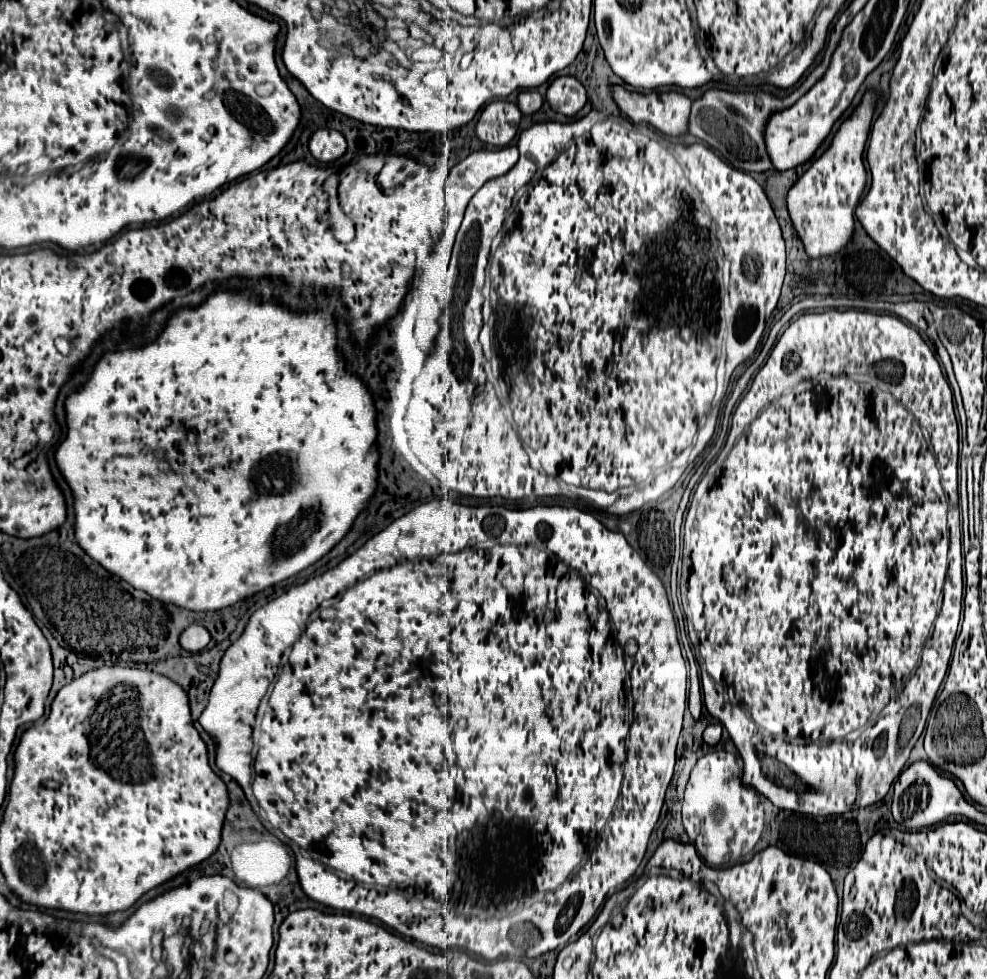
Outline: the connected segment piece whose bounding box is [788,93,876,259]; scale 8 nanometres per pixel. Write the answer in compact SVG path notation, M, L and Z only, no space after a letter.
M872 93L864 95L862 105L856 107L850 119L840 125L840 131L834 135L830 149L822 157L818 157L812 167L788 191L788 211L792 223L806 247L806 253L812 259L838 253L854 233L854 211L866 187L866 169L862 153L868 139L874 99L876 97Z

